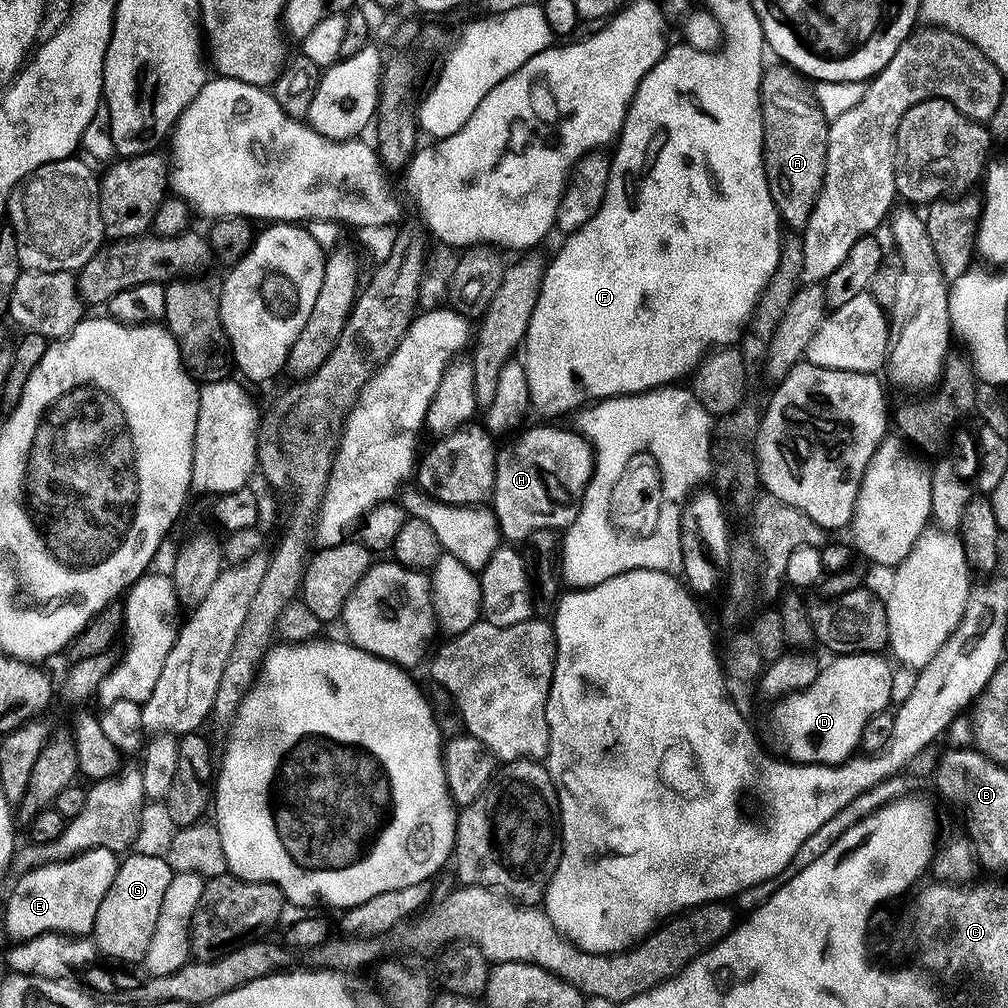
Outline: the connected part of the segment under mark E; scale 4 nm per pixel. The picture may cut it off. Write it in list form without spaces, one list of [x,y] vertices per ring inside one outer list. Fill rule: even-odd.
[[[105,848],[80,852],[68,860],[27,869],[8,896],[4,928],[13,941],[33,940],[47,932],[84,938],[95,929],[96,916],[114,882],[117,853]]]

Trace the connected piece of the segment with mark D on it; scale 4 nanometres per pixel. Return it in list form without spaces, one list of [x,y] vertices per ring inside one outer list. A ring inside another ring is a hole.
[[[855,652],[849,656],[837,655],[832,658],[829,664],[825,663],[820,669],[818,678],[810,685],[809,688],[804,688],[801,692],[789,692],[788,695],[779,697],[775,701],[776,704],[772,708],[772,713],[768,716],[768,732],[772,735],[772,740],[776,744],[780,744],[780,748],[785,752],[787,759],[794,764],[843,764],[860,748],[860,739],[862,738],[862,730],[866,726],[866,722],[870,722],[870,718],[874,718],[879,712],[885,711],[891,705],[890,686],[893,665],[888,665],[884,661],[883,655],[875,652]]]

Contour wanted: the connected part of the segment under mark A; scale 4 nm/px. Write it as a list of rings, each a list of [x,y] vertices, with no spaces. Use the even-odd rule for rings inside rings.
[[[783,62],[763,69],[760,77],[760,113],[764,127],[764,173],[776,212],[785,225],[803,226],[816,204],[816,195],[824,185],[825,140],[829,121],[816,107],[816,101],[804,89],[805,81],[795,68]]]

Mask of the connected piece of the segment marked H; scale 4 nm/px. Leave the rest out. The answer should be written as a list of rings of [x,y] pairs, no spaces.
[[[540,423],[544,424],[526,429],[517,440],[510,441],[505,448],[503,445],[496,454],[496,477],[490,507],[500,524],[501,537],[508,542],[527,541],[535,531],[566,530],[580,513],[580,502],[584,499],[588,483],[592,481],[594,449],[591,443],[571,427],[551,428],[548,425],[551,423]]]

